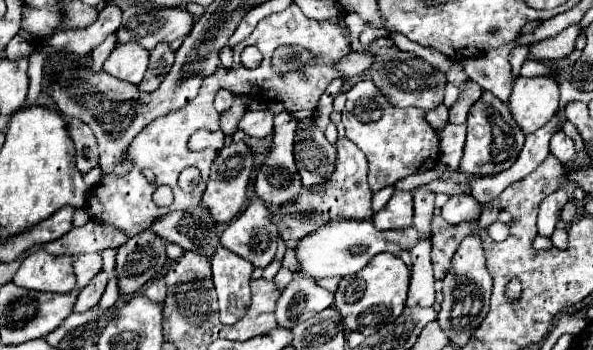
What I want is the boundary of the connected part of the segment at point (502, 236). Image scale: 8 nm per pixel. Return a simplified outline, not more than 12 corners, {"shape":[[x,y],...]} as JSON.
{"shape":[[494,222],[488,228],[496,242],[508,238],[508,224]]}

